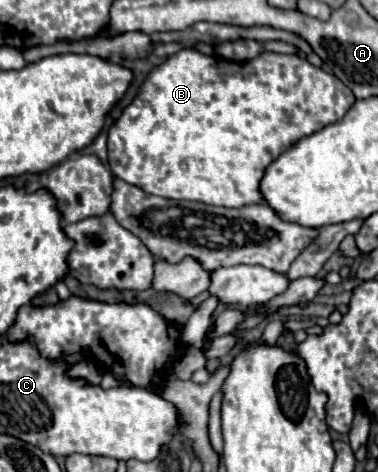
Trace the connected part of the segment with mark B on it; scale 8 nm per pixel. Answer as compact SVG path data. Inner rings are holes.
M180 50L154 68L142 84L142 92L122 112L108 132L108 168L112 174L146 194L192 200L224 208L266 204L258 182L276 156L304 136L342 120L356 102L352 90L336 76L312 66L296 54L262 52L250 62L230 62L196 50Z

